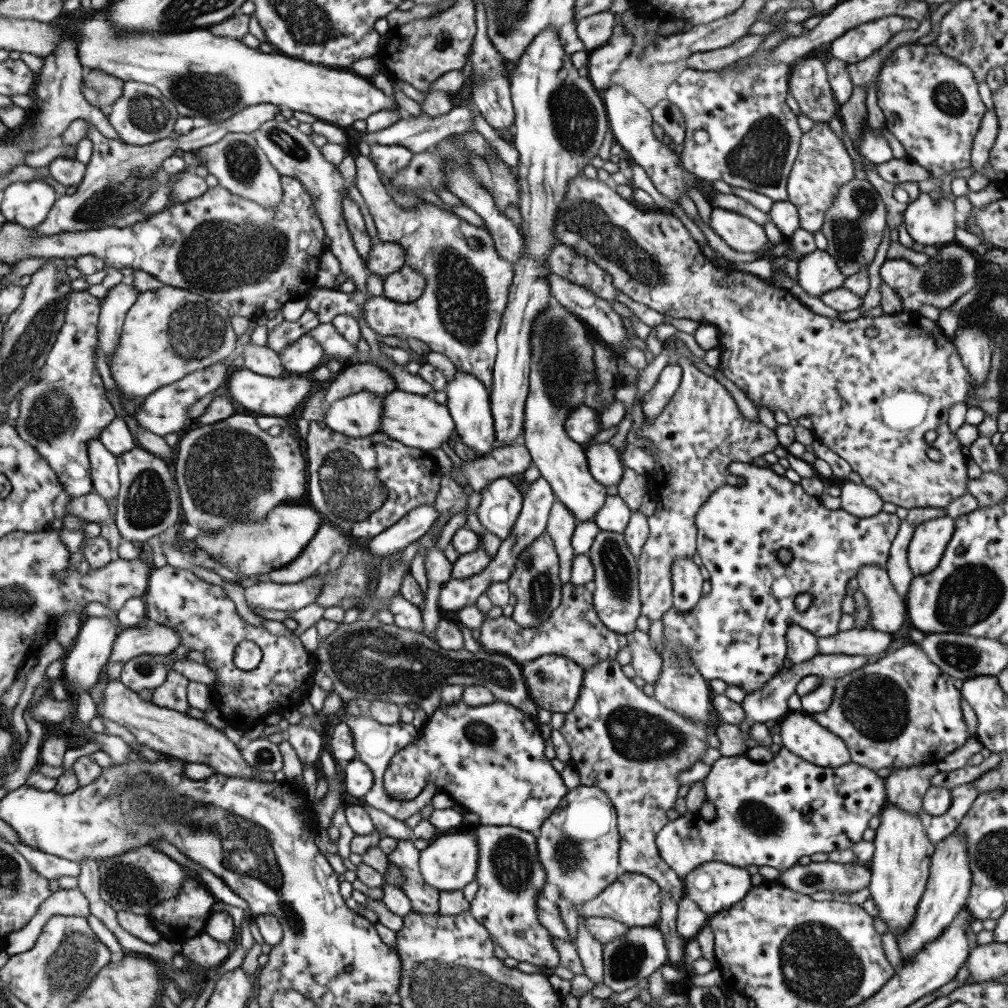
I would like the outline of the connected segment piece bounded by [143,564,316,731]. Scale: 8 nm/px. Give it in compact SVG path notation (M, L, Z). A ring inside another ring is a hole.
M166 564L162 568L153 568L148 573L147 589L143 595L146 607L146 621L152 624L173 628L179 633L179 644L185 645L188 650L196 650L203 653L206 666L215 673L217 687L223 690L221 698L216 703L219 712L225 716L235 730L245 731L257 722L268 711L279 711L283 707L295 706L299 701L308 697L309 690L314 685L315 656L306 651L299 642L298 636L285 632L281 635L269 633L263 628L256 628L246 624L237 615L234 604L226 596L223 589L213 584L207 584L195 577L188 570L171 568ZM241 640L251 640L261 650L261 659L257 666L249 671L236 668L233 664L233 652L235 646Z

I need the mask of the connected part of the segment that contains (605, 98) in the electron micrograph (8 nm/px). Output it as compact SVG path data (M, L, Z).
M610 86L610 88L601 96L606 116L608 119L611 133L614 137L615 146L620 146L622 151L628 154L631 161L637 166L641 166L646 172L653 186L662 194L664 198L676 203L679 207L678 197L687 194L686 188L699 185L695 182L695 176L687 170L683 170L679 161L679 153L673 151L672 146L666 141L657 141L651 129L652 119L650 112L647 111L634 96L630 96L620 86Z

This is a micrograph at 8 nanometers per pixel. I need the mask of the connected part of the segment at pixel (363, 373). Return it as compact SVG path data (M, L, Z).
M349 363L339 371L339 374L325 389L323 395L323 415L331 402L353 394L353 392L373 392L387 394L395 388L393 379L379 366Z

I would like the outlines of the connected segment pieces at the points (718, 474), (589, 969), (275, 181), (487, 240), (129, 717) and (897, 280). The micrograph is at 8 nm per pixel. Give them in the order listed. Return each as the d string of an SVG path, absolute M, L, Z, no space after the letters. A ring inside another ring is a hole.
M679 356L676 363L681 366L682 373L673 396L659 411L657 417L653 417L651 423L643 423L641 428L635 430L635 438L656 446L653 450L643 447L655 462L651 472L646 475L653 481L652 496L655 499L655 509L651 516L646 518L648 535L641 546L639 557L636 558L640 615L645 616L650 623L661 619L663 614L672 608L671 565L676 559L691 559L696 553L695 512L711 493L730 481L727 466L735 461L751 461L756 456L771 452L779 445L774 429L765 427L760 421L746 420L737 409L731 394L714 377L699 371L683 356Z
M585 916L578 917L577 939L575 948L581 961L584 973L593 984L600 984L602 977L602 944L595 938L591 938L587 927L585 927Z
M225 134L210 146L199 149L200 164L217 178L218 185L239 199L255 202L261 209L270 210L282 200L280 174L271 166L251 134Z
M357 155L354 159L355 187L363 197L369 215L373 219L380 242L397 243L405 249L404 264L419 271L425 277L423 292L413 302L393 302L383 295L369 296L361 303L363 322L379 336L395 336L400 341L415 338L427 345L430 352L445 355L457 371L471 374L483 382L487 392L491 390L491 372L496 356L495 337L499 330L507 295L512 283L513 268L509 261L503 260L495 252L495 245L487 230L479 228L450 212L425 202L420 202L415 209L403 209L390 198L385 190L369 157Z
M118 680L107 681L103 690L103 698L98 706L95 705L95 712L97 710L107 720L124 726L135 736L137 743L151 748L158 754L176 758L182 763L206 764L213 768L214 772L231 777L257 779L263 783L267 781L255 774L255 768L249 766L241 758L239 748L225 737L222 730L211 727L204 720L143 701Z
M959 244L939 247L935 256L929 257L923 265L913 265L902 258L885 259L880 265L878 276L885 285L893 289L900 298L903 311L918 311L929 304L938 309L951 306L971 288L975 288L975 268L979 265L977 253Z

